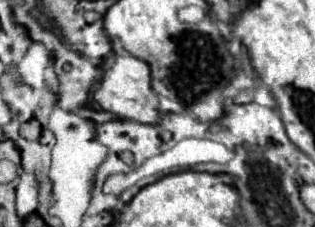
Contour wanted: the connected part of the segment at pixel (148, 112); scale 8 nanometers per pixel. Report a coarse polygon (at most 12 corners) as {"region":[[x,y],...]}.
{"region":[[116,55],[92,93],[102,109],[158,125],[142,59]]}

